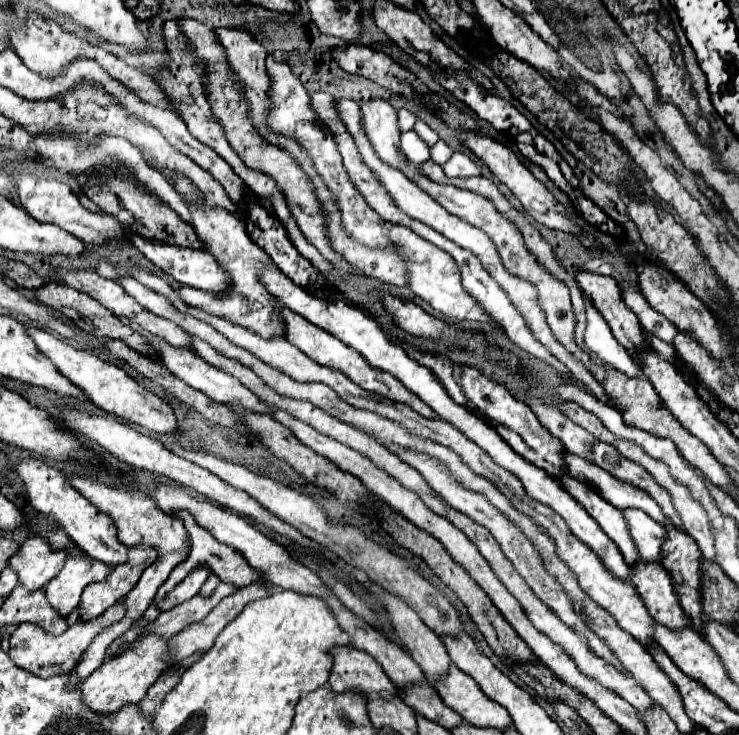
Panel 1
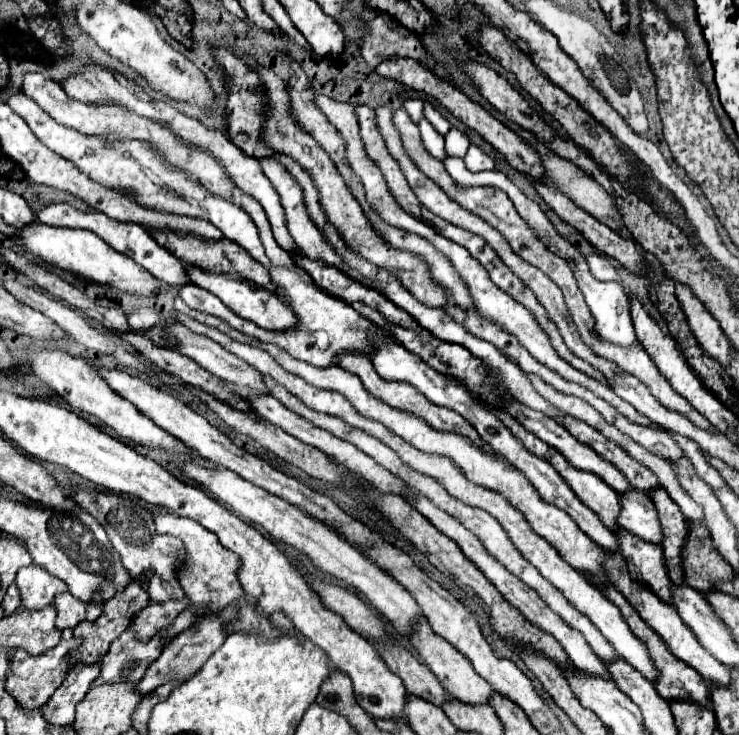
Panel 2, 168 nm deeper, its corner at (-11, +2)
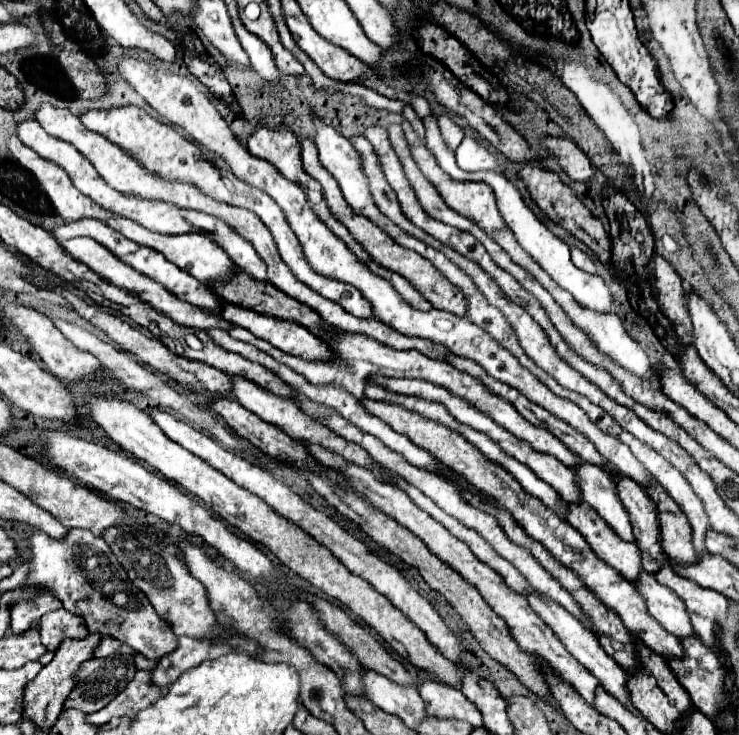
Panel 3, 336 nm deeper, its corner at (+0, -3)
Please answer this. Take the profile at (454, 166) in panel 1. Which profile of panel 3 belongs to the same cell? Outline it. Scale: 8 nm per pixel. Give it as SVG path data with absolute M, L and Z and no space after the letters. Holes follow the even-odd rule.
M466 136L462 140L462 146L456 150L456 162L466 172L478 172L478 170L496 170L498 162L490 150L480 146L474 138Z

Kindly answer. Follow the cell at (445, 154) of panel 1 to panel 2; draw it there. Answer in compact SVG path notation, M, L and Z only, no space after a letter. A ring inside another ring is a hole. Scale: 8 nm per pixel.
M451 127L449 133L445 135L445 151L447 151L447 155L463 157L467 153L467 147L469 147L469 137L463 131L459 131L457 127Z

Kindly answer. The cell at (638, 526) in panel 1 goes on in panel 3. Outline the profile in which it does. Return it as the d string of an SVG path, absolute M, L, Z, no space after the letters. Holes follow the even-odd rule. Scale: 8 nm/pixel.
M592 464L580 466L576 476L580 478L580 490L584 490L584 502L590 504L622 540L634 542L630 516L620 504L614 480Z

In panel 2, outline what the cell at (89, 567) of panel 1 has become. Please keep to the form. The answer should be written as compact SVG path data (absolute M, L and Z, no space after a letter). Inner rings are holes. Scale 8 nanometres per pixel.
M61 593L55 597L53 601L55 609L57 609L57 619L55 619L55 627L57 629L67 629L67 627L75 627L81 621L95 621L101 613L101 605L99 603L83 603L79 599L75 599L71 593Z

